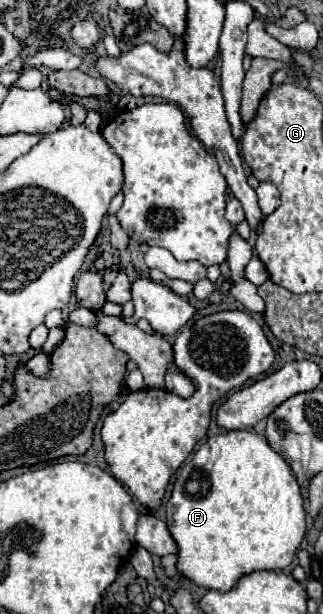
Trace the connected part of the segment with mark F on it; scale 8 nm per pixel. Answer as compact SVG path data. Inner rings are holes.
M226 430L208 438L180 468L166 504L166 524L178 544L178 570L198 586L228 592L246 574L290 566L306 532L306 510L290 466L278 458L266 438L250 430Z

